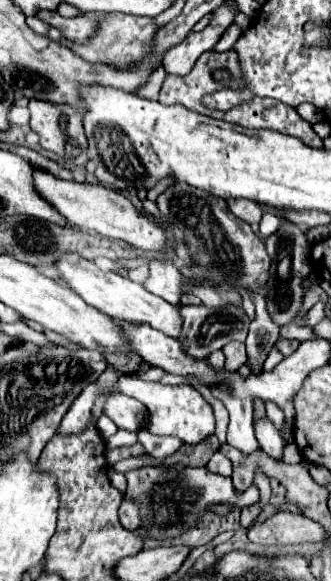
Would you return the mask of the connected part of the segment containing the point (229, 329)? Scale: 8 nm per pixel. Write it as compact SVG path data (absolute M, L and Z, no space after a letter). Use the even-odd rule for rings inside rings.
M184 305L180 309L182 317L182 333L178 343L192 355L192 359L206 359L216 349L222 349L228 341L244 341L248 335L250 319L246 313L238 307L220 307L220 309L208 309L204 305Z

